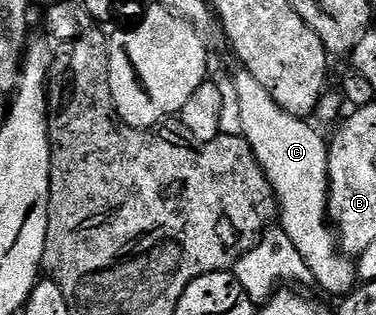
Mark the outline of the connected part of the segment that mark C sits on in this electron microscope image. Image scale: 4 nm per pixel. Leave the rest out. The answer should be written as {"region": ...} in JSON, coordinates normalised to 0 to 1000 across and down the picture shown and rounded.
{"region":[[[657,222],[620,225],[630,308],[638,314],[641,435],[670,470],[681,508],[729,600],[745,670],[745,714],[787,775],[809,838],[830,863],[840,908],[878,933],[918,940],[944,917],[947,844],[910,803],[891,733],[872,702],[878,562],[872,559],[870,441],[854,438],[816,378],[790,375],[745,343],[713,289]]]}

